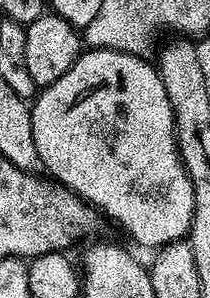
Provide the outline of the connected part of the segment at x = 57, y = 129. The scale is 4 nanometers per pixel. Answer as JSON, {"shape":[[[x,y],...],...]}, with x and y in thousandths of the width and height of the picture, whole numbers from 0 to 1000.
{"shape":[[[429,164],[395,174],[352,201],[352,218],[267,279],[214,289],[167,322],[143,352],[143,396],[152,399],[152,466],[171,466],[171,507],[195,564],[224,567],[233,591],[281,621],[314,631],[405,668],[419,685],[448,691],[490,732],[548,742],[629,805],[657,822],[733,822],[767,829],[862,809],[905,779],[905,752],[924,745],[924,621],[886,577],[886,550],[867,540],[867,523],[848,503],[848,453],[833,443],[829,379],[819,346],[800,332],[800,312],[771,275],[757,235],[695,208],[690,188],[652,178],[576,178],[548,164]]]}

